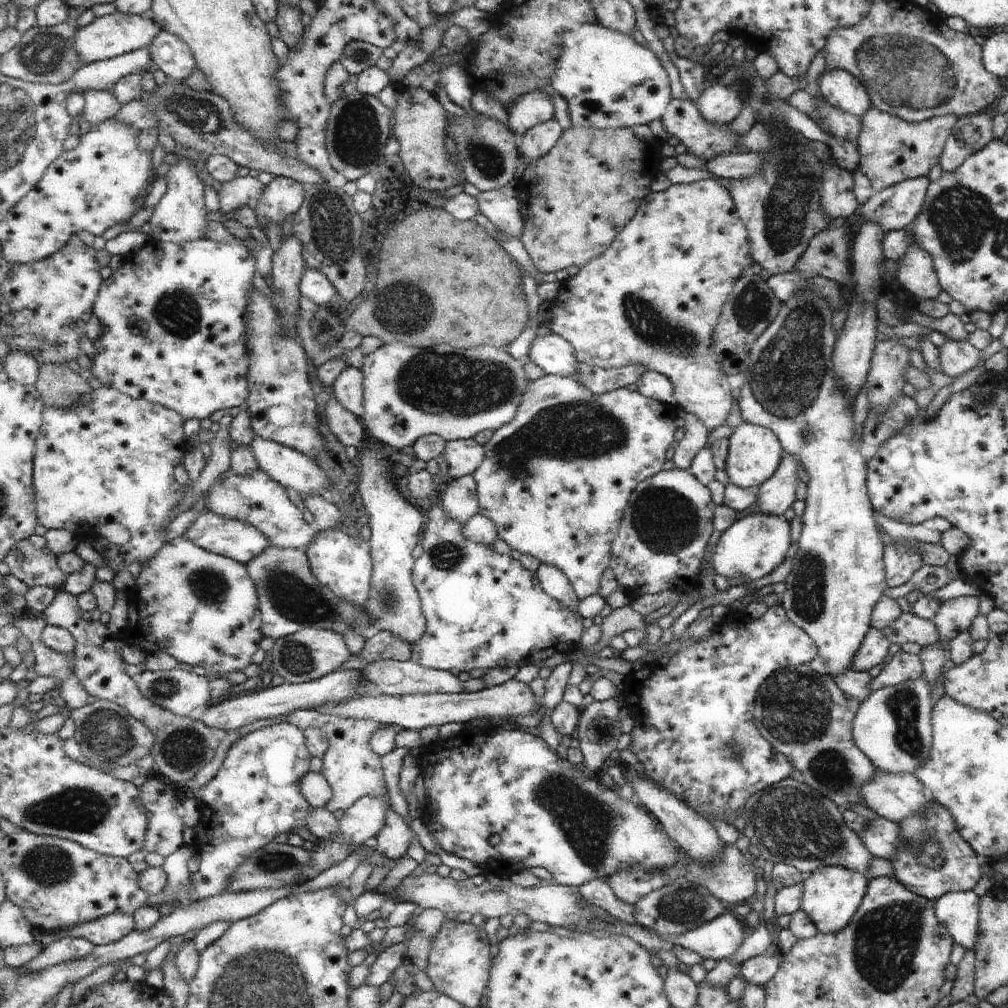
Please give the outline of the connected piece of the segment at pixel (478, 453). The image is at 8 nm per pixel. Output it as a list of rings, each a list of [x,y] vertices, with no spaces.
[[[474,439],[449,441],[444,456],[453,480],[473,475],[485,462],[485,448]]]

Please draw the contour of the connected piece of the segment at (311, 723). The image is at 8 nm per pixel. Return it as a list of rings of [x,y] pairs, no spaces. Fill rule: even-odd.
[[[301,710],[288,716],[287,724],[297,726],[297,728],[305,731],[309,728],[317,728],[321,732],[325,732],[330,743],[330,748],[325,758],[323,758],[324,771],[323,776],[327,778],[327,782],[333,786],[335,790],[335,798],[333,802],[327,804],[326,810],[331,813],[336,810],[347,811],[353,807],[365,796],[376,796],[386,793],[387,782],[385,782],[385,772],[381,766],[381,758],[379,758],[371,746],[372,737],[376,735],[377,730],[381,726],[389,726],[389,724],[381,724],[375,720],[364,720],[357,718],[344,718],[337,714],[323,713],[315,710]]]

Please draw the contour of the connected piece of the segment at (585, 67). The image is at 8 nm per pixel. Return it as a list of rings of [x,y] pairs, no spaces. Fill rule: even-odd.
[[[599,22],[597,24],[583,24],[582,28],[577,30],[577,32],[569,32],[569,34],[561,40],[561,44],[557,44],[556,64],[553,68],[556,70],[555,74],[557,74],[557,78],[553,80],[552,86],[556,93],[567,102],[570,120],[572,121],[573,126],[592,126],[597,129],[608,130],[613,128],[634,128],[648,125],[654,120],[662,121],[669,104],[674,100],[673,96],[671,96],[671,80],[669,80],[669,74],[667,74],[667,70],[663,68],[661,60],[659,60],[649,48],[641,46],[641,44],[639,44],[635,38],[632,38],[632,36],[607,28]]]

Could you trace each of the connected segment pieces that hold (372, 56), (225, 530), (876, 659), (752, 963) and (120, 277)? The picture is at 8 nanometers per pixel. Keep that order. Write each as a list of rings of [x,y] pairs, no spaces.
[[[353,40],[353,42],[347,42],[340,62],[347,72],[359,77],[361,72],[375,67],[375,62],[381,56],[383,56],[381,48],[366,41]]]
[[[208,512],[201,513],[190,525],[184,536],[193,540],[195,544],[199,544],[201,548],[209,550],[209,552],[234,559],[245,565],[264,555],[269,548],[273,547],[273,542],[269,540],[269,536],[265,532],[261,532],[259,528],[239,520],[227,520],[219,514]]]
[[[870,627],[861,642],[859,650],[851,663],[851,671],[867,672],[873,666],[883,662],[888,654],[889,642],[885,640],[883,632]]]
[[[779,949],[769,956],[757,956],[749,958],[739,964],[739,975],[745,982],[753,986],[765,986],[765,984],[775,975],[779,964],[783,962],[782,951]]]
[[[211,239],[193,240],[186,244],[174,244],[171,242],[152,242],[141,248],[140,252],[125,258],[123,264],[112,272],[112,275],[104,280],[104,286],[100,289],[93,311],[102,325],[102,332],[94,341],[97,352],[91,357],[92,366],[90,374],[93,378],[103,382],[105,387],[115,388],[135,399],[144,399],[149,403],[158,403],[165,408],[179,412],[187,420],[197,418],[205,420],[213,416],[219,410],[245,406],[249,398],[249,361],[250,337],[249,337],[249,312],[252,310],[252,296],[256,291],[253,286],[253,276],[257,270],[257,260],[250,250],[243,246],[241,241],[230,241],[229,244],[213,241]]]

